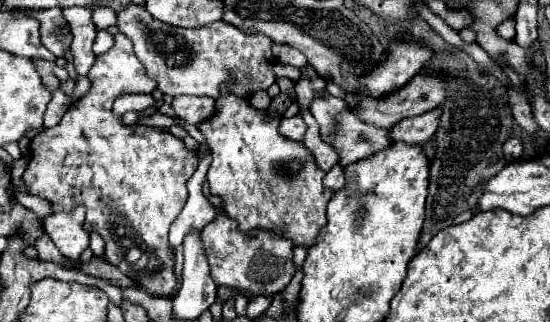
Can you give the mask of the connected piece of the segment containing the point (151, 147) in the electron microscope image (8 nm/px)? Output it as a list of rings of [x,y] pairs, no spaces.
[[[122,33],[116,35],[114,47],[96,57],[96,63],[88,71],[92,83],[90,91],[70,105],[62,121],[52,129],[42,129],[30,143],[30,161],[28,169],[22,175],[22,183],[28,187],[30,195],[42,197],[52,205],[52,211],[74,211],[78,205],[84,205],[86,211],[86,229],[96,231],[104,239],[106,259],[116,265],[122,273],[136,279],[136,283],[158,295],[170,295],[174,289],[174,261],[170,255],[168,229],[172,221],[182,211],[186,203],[188,189],[186,183],[200,163],[200,155],[188,151],[184,141],[168,133],[168,129],[146,127],[146,125],[124,125],[122,117],[112,113],[112,103],[118,95],[124,93],[150,94],[157,88],[156,81],[146,75],[144,65],[132,49],[132,41]]]

